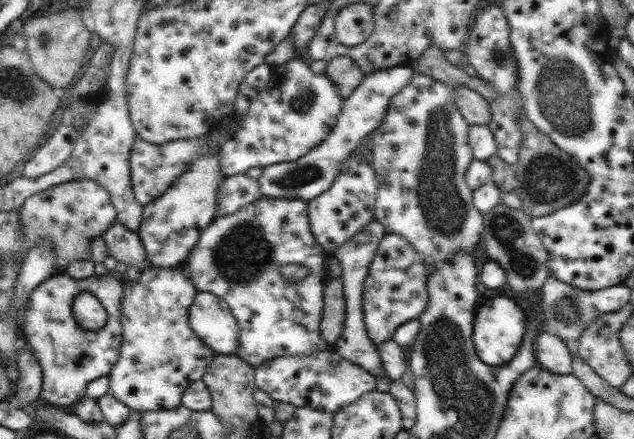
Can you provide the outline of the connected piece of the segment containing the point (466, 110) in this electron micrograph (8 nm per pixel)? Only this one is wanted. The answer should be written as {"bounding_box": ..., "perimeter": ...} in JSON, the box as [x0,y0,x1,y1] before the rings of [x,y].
{"bounding_box":[454,85,490,125],"perimeter":[[[464,85],[454,88],[455,104],[462,117],[469,125],[490,123],[489,102],[482,97],[477,91],[468,89]]]}

